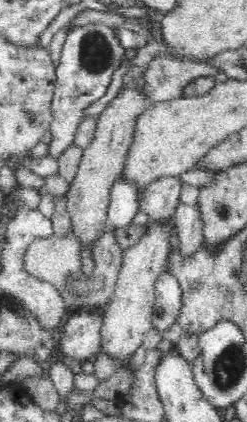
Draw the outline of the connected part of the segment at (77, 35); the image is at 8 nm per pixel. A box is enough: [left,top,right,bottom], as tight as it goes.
[49,23,124,158]

